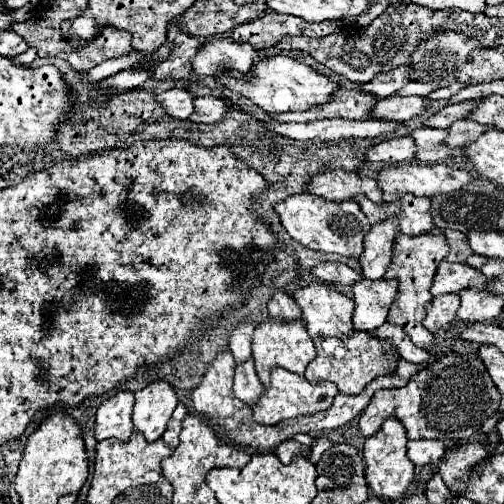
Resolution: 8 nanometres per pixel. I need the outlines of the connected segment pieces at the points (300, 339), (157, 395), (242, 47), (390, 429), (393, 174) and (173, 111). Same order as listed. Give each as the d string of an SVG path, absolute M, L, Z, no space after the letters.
M267 319L265 323L261 323L255 333L253 333L253 361L255 361L255 369L257 375L261 379L261 383L267 387L269 385L269 375L275 367L283 367L289 369L291 373L303 375L307 365L313 361L315 357L315 347L313 341L305 329L303 321L291 321L291 323L281 323L277 319Z
M165 381L147 385L135 393L133 425L151 443L165 433L167 421L177 407L177 395Z
M213 39L203 43L199 53L193 57L193 69L199 75L215 75L221 69L245 73L255 65L255 61L261 61L267 55L271 55L271 51L257 51L247 43L235 43L233 39Z
M387 419L381 427L381 431L375 437L369 437L363 447L365 455L365 477L371 487L371 491L377 497L387 497L387 499L403 499L411 485L415 483L415 465L407 459L405 455L407 447L407 435L403 425L395 419Z
M407 163L393 169L383 169L377 181L383 189L383 199L387 203L393 203L407 193L415 197L433 197L433 195L453 193L469 185L473 179L475 177L469 171L453 169L443 163L437 163L437 165Z
M169 89L165 93L159 93L157 101L161 101L165 111L175 119L189 119L195 109L195 97L187 89Z

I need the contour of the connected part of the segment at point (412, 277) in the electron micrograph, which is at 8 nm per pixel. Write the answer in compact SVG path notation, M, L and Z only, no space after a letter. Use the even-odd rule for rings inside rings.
M435 229L433 233L417 235L417 237L407 237L401 233L395 241L393 263L389 269L391 269L391 273L395 273L395 277L399 281L399 293L397 293L397 301L391 305L387 323L399 325L411 337L411 341L421 349L431 349L435 343L433 333L423 327L423 319L427 315L425 305L433 299L433 295L429 293L429 289L433 285L433 277L437 273L439 263L447 257L447 253L449 253L449 245L445 241L445 235L441 229Z

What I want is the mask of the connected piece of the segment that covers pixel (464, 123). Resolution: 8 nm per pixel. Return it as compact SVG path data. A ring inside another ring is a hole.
M461 119L449 127L449 137L445 139L445 143L449 147L461 147L461 145L467 145L469 141L477 141L477 137L481 137L485 131L487 131L487 125L479 125L471 119Z

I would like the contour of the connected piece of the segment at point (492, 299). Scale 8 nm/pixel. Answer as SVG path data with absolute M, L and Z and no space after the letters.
M463 289L461 293L461 305L457 311L459 323L487 323L495 321L503 311L503 297L491 295L487 291L475 291L475 289Z

